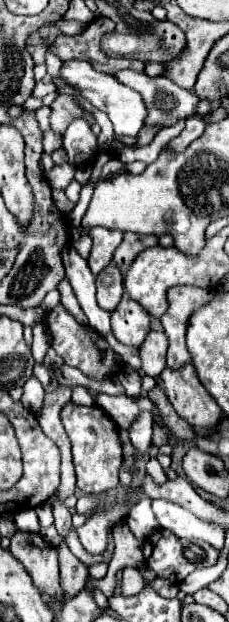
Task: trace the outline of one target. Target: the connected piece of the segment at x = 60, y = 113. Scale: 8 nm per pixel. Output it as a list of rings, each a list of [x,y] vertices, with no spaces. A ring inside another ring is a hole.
[[[59,94],[57,100],[51,104],[51,108],[53,108],[53,112],[51,112],[51,128],[55,132],[63,134],[73,118],[87,118],[93,124],[91,114],[81,110],[81,106],[73,98],[69,98],[65,94]]]

